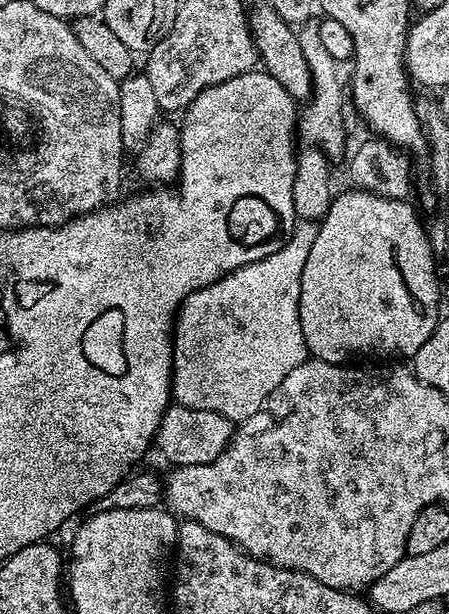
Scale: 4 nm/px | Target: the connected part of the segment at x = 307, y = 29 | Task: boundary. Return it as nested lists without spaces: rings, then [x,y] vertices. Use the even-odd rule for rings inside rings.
[[[317,17],[309,18],[306,23],[299,25],[297,29],[297,36],[299,38],[299,46],[302,49],[302,54],[306,62],[312,68],[312,95],[310,105],[312,104],[313,116],[309,118],[304,124],[304,132],[309,136],[311,143],[319,147],[320,151],[328,157],[329,161],[336,162],[336,160],[343,161],[346,156],[346,148],[344,152],[344,100],[346,104],[346,88],[340,85],[340,68],[342,68],[341,61],[331,57],[324,49],[323,43],[319,37],[320,20]]]

